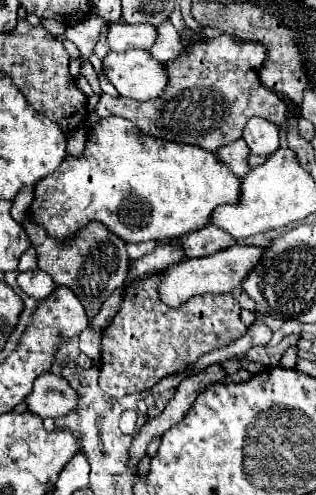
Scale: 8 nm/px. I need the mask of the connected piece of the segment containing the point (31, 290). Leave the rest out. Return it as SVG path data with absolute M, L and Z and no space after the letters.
M41 270L19 272L19 274L17 274L17 282L19 282L19 288L21 288L27 296L31 296L31 298L35 298L35 300L43 300L43 298L47 298L47 296L55 290L53 280L51 280L45 272L41 272Z

